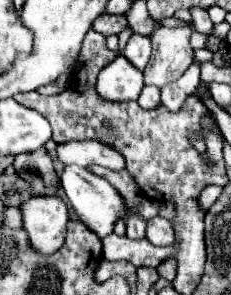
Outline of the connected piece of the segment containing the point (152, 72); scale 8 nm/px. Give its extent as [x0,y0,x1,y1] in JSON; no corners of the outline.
[143,28,193,88]

